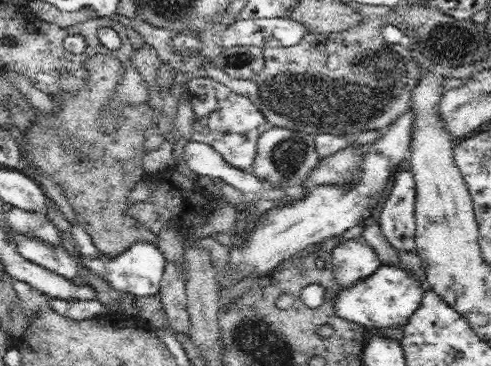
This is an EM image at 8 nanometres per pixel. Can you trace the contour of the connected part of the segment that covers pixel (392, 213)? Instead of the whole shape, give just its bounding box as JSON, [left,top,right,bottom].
[377,168,415,251]

